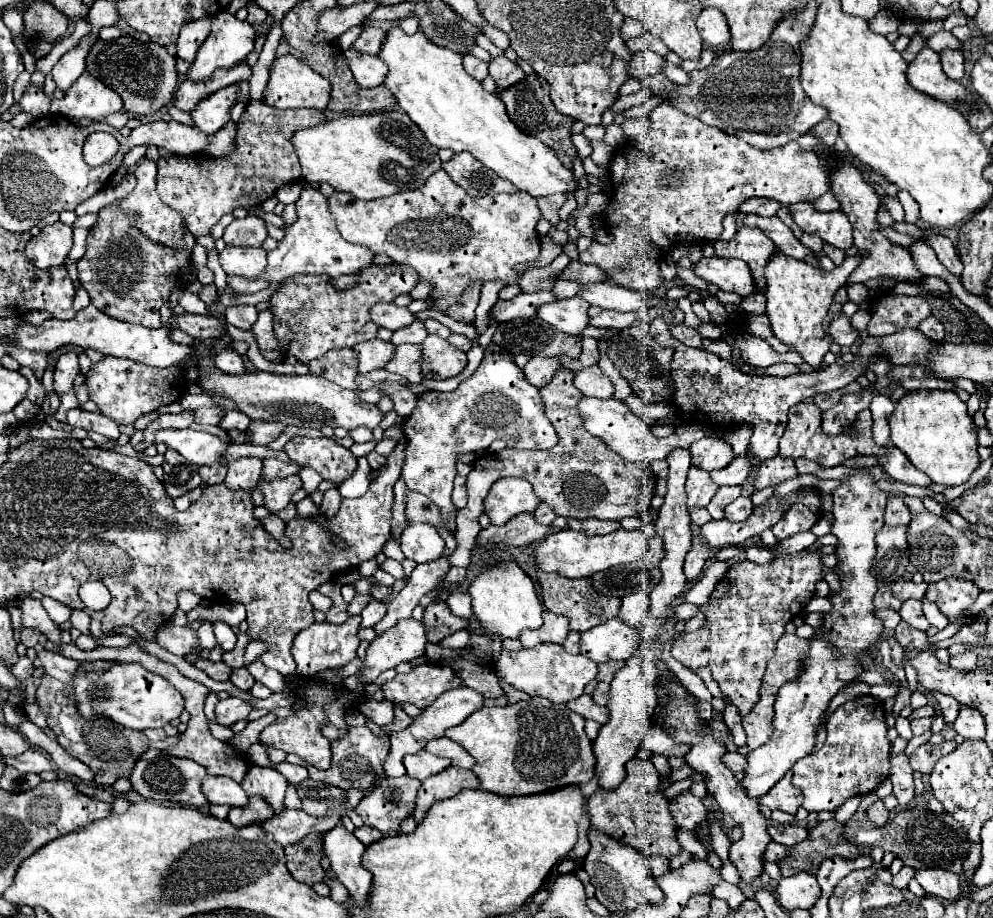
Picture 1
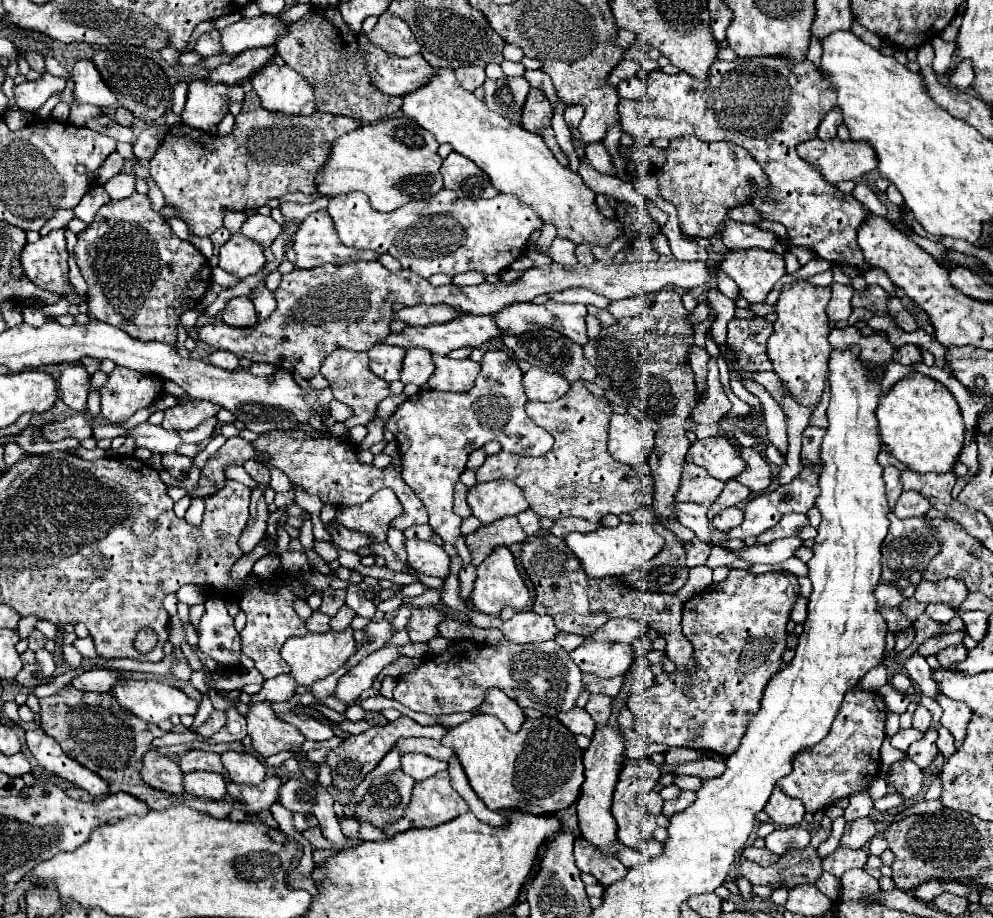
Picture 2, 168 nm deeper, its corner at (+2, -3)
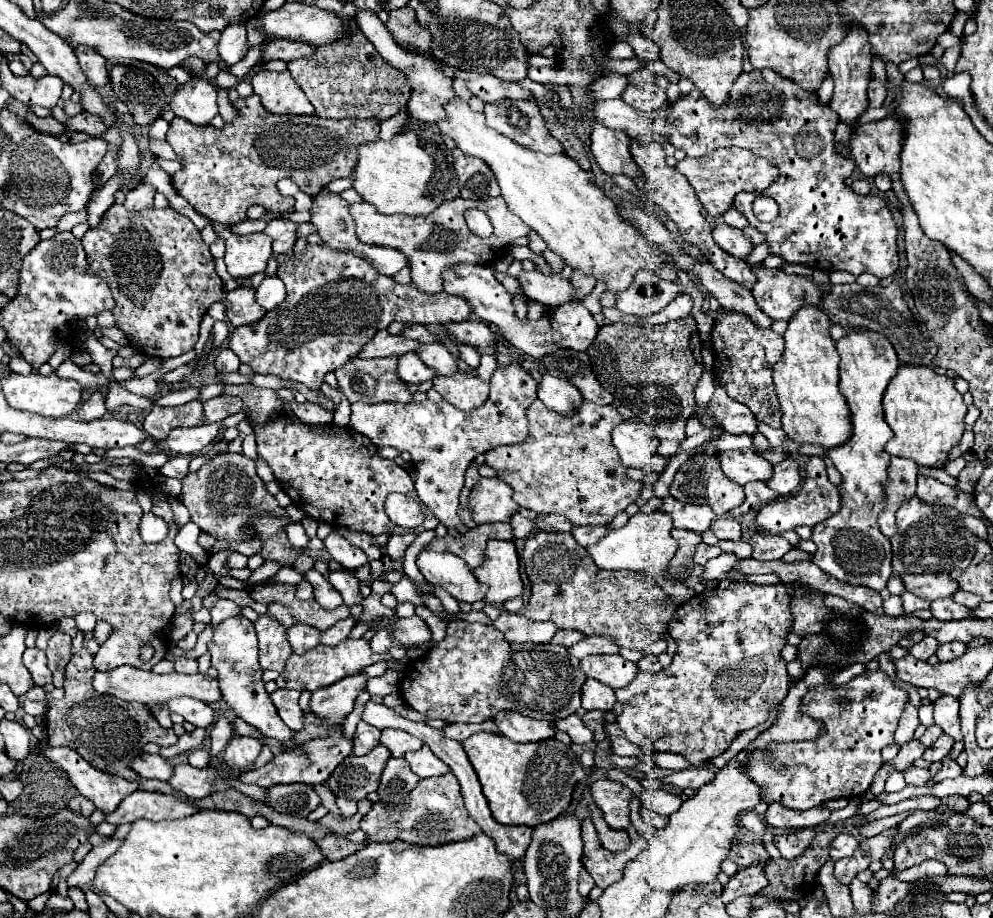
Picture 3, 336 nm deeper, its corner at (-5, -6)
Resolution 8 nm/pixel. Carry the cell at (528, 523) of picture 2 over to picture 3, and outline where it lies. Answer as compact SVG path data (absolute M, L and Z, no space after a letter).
M513 514L511 520L509 520L509 524L511 524L511 528L513 528L513 536L515 536L515 538L527 538L527 536L531 536L531 534L535 532L533 520L523 518L521 514Z

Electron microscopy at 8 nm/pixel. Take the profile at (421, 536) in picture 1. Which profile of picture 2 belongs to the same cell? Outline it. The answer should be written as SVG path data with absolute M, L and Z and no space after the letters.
M408 539L406 553L408 553L408 563L414 571L432 577L442 577L442 579L448 577L450 557L444 553L440 545L430 541L420 541L420 539Z

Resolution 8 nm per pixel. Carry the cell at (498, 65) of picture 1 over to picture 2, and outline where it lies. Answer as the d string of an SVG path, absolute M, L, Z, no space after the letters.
M504 77L504 79L486 79L486 105L488 109L508 117L512 123L520 121L520 109L526 101L530 85L526 77Z

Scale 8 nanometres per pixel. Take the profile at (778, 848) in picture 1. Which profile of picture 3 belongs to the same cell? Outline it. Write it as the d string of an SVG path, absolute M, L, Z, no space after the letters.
M753 842L753 844L739 844L739 846L733 846L729 850L729 860L733 860L737 866L741 868L747 868L751 864L757 864L759 860L769 860L765 848L761 842Z

